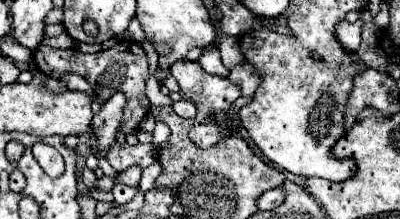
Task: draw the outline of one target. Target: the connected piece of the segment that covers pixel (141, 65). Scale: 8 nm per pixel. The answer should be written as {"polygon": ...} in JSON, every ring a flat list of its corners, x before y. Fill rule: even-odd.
{"polygon":[[122,40,116,46,102,50,98,54,82,54,80,50,74,50,74,48,72,50,54,50,54,48,40,44,34,50,34,62,46,76,56,78,56,80,60,80,66,74,78,74,78,76,86,78,102,102,106,102,114,92,124,92,128,98,124,118,122,118,122,132,124,134,134,132,138,122,148,114,150,104,144,94,144,84,148,80,148,62,146,62,146,54,140,44]]}

